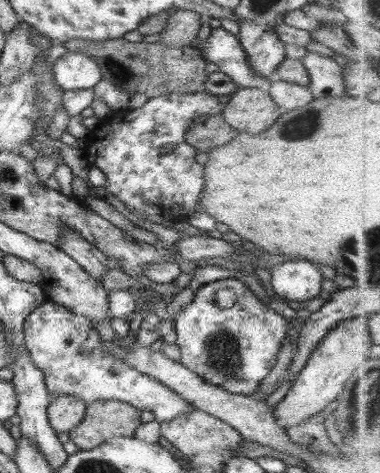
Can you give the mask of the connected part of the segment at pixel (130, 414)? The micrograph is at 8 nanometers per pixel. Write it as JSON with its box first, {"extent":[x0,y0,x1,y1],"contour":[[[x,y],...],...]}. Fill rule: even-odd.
{"extent":[67,400,141,450],"contour":[[[96,400],[85,404],[82,422],[67,435],[81,450],[94,449],[104,440],[133,437],[141,425],[139,409],[120,401]]]}

